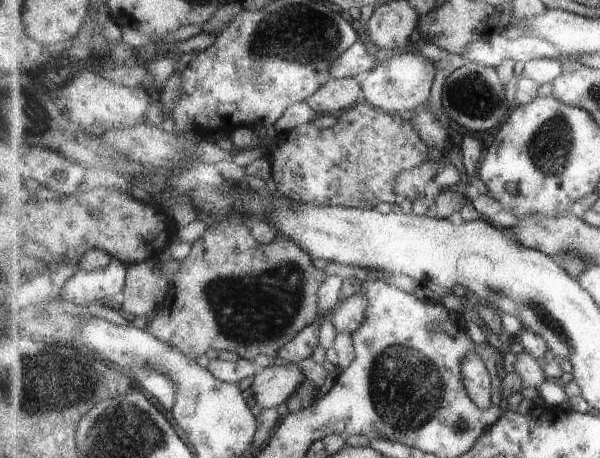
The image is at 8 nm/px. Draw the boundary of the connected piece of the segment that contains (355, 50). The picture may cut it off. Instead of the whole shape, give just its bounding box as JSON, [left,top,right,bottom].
[329,41,379,79]

